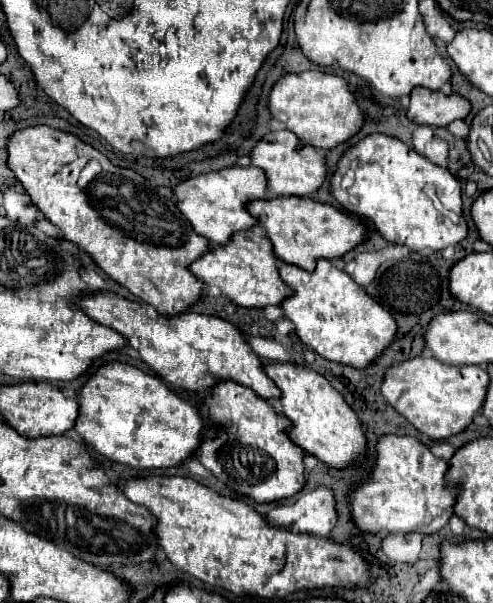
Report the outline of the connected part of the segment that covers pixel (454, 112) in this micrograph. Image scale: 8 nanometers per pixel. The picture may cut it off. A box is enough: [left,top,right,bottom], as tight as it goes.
[407,89,471,127]

